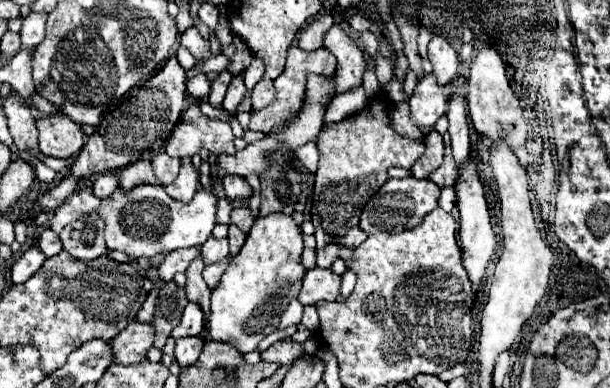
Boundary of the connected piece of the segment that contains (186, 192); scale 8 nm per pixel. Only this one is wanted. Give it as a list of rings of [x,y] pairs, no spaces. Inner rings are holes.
[[[183,165],[181,171],[179,171],[179,177],[171,185],[167,185],[165,191],[173,199],[187,203],[187,201],[191,201],[191,197],[197,191],[197,177],[199,175],[197,175],[197,169],[193,165]]]

